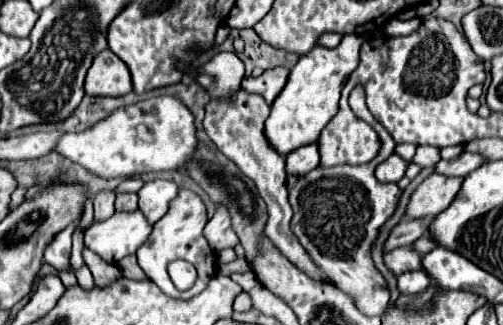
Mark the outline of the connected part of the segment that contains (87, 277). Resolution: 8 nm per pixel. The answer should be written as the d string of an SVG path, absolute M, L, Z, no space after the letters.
M84 265L82 269L78 269L78 271L76 271L76 279L78 279L78 285L82 285L82 289L92 289L92 287L94 287L92 273L86 265Z

